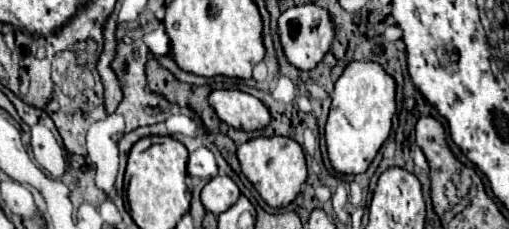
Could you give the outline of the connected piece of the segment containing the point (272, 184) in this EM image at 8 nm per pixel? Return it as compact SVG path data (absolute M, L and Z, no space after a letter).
M285 136L251 138L237 146L237 160L247 180L255 186L261 198L273 208L287 206L289 202L293 202L307 180L307 166L305 166L303 150L295 140L285 138Z

